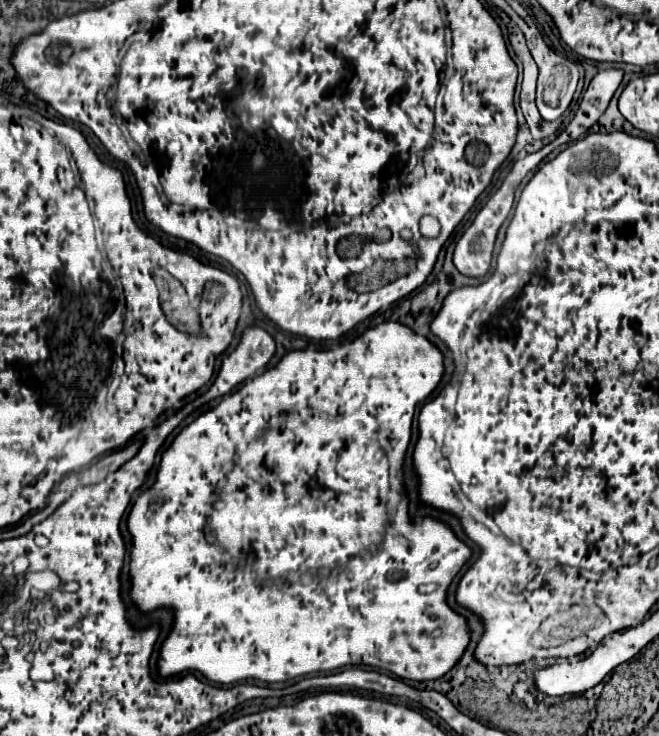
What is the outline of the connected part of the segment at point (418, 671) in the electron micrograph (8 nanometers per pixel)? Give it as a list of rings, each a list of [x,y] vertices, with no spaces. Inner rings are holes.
[[[380,323],[372,329],[364,330],[354,341],[336,342],[329,349],[290,351],[276,367],[254,377],[236,393],[222,397],[214,409],[202,413],[194,423],[180,431],[174,443],[162,453],[156,483],[140,493],[128,517],[128,529],[132,535],[130,595],[140,611],[172,607],[176,613],[174,627],[160,649],[158,671],[162,677],[178,675],[182,671],[200,671],[206,679],[222,685],[250,679],[280,683],[310,673],[334,671],[346,665],[368,665],[386,669],[402,679],[428,681],[442,677],[458,663],[460,655],[468,647],[470,635],[466,619],[446,605],[446,589],[460,567],[470,559],[472,551],[458,537],[454,537],[448,525],[440,521],[426,517],[412,525],[408,519],[407,498],[389,515],[389,523],[386,523],[388,519],[384,507],[390,487],[388,453],[402,453],[404,457],[410,442],[414,407],[436,389],[442,373],[442,353],[426,337],[416,335],[400,323]],[[402,427],[406,427],[406,435],[400,433]],[[214,547],[228,553],[228,557],[224,557],[222,561],[214,561]]]

